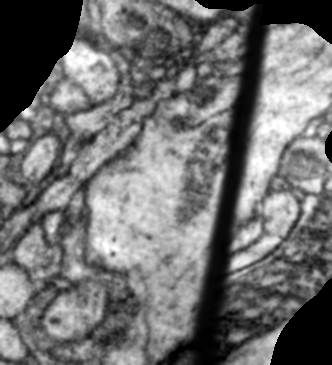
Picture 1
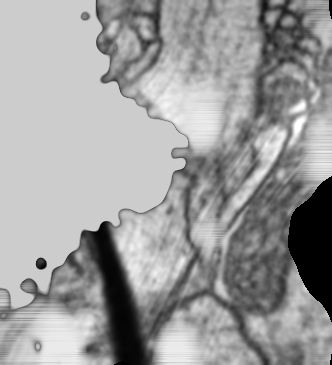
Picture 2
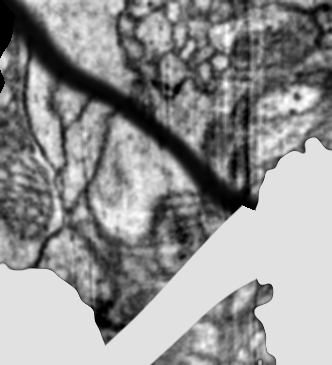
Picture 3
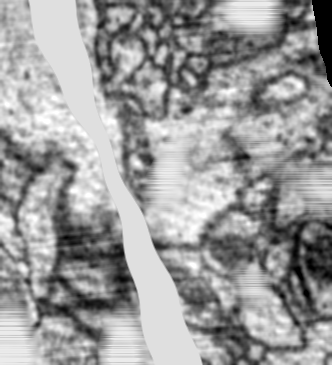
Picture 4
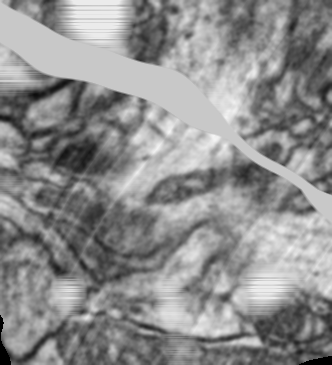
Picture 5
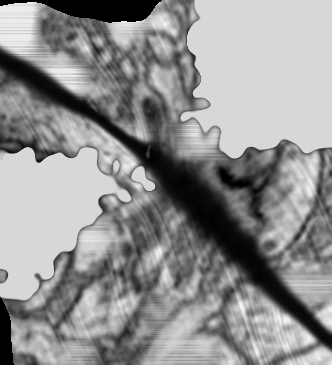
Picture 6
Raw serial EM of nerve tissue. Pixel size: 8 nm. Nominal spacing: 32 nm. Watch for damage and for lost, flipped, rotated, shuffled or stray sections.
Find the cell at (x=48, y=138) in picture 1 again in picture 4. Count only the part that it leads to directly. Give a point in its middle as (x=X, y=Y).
(x=290, y=204)

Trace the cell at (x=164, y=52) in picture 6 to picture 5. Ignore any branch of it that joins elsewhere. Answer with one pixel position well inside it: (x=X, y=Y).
(x=330, y=155)

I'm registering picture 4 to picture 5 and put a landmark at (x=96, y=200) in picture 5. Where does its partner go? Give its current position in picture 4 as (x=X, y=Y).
(x=172, y=249)

